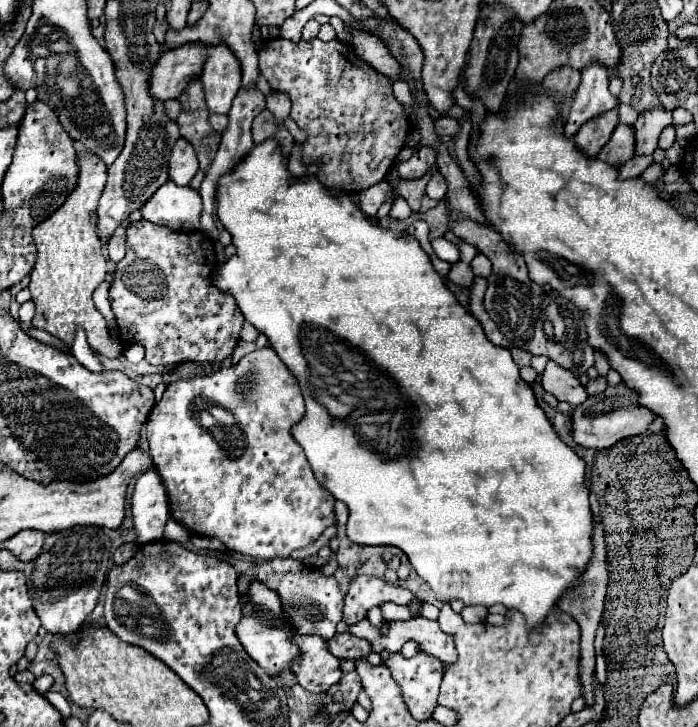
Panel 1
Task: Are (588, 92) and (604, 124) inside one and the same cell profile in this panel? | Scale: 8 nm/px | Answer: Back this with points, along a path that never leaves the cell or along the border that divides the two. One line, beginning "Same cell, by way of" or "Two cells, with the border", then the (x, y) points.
Two cells, with the border (573, 137), (593, 117), (598, 117), (607, 111), (618, 108)

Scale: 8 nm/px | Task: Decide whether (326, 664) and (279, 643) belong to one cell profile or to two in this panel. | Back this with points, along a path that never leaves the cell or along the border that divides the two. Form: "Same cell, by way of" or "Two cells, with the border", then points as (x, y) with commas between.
Two cells, with the border (289, 669), (291, 668), (292, 662), (294, 662), (295, 659), (300, 658), (298, 648), (296, 648), (294, 642), (290, 640), (290, 638), (294, 634)

